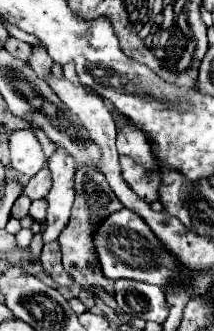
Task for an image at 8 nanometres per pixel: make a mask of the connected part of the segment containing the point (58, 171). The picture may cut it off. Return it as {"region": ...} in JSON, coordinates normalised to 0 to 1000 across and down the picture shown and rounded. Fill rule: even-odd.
{"region":[[[266,450],[229,480],[229,511],[248,523],[248,565],[220,583],[220,668],[201,698],[201,734],[238,734],[276,716],[294,686],[322,674],[341,589],[350,589],[350,492],[332,468]]]}

